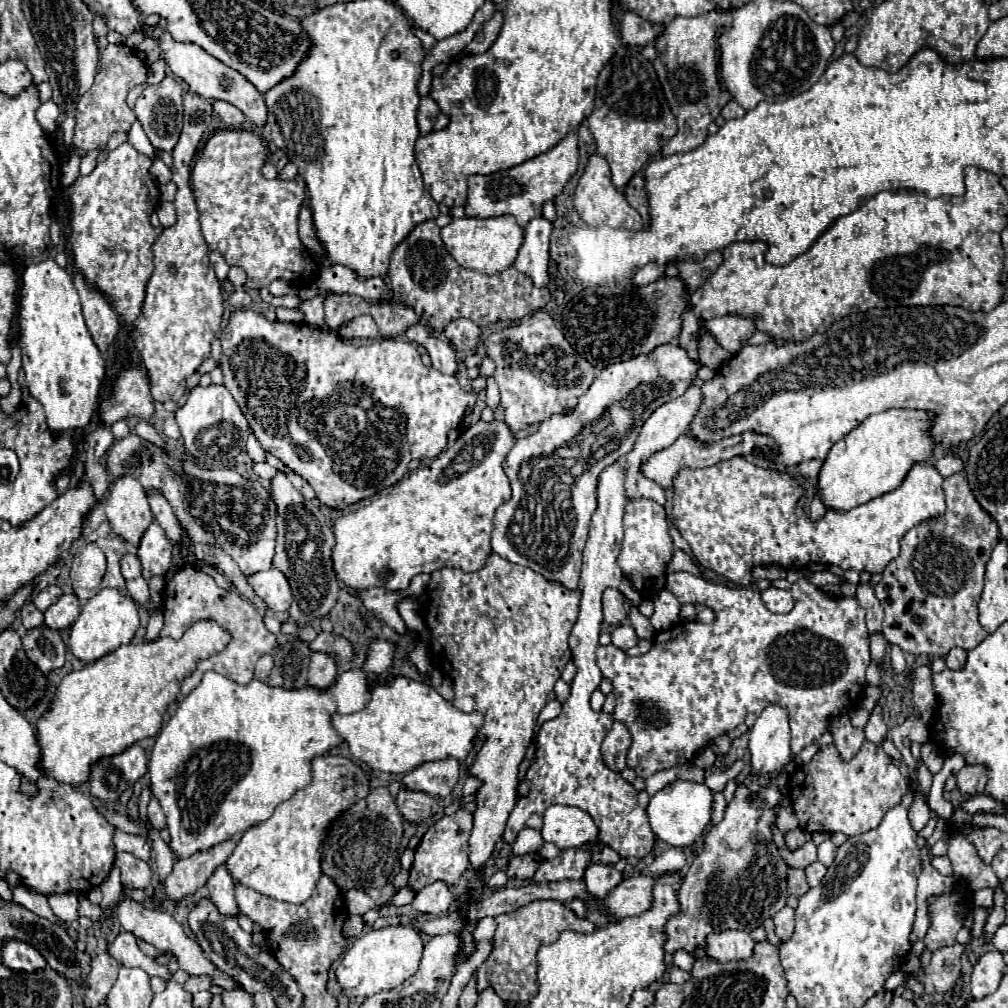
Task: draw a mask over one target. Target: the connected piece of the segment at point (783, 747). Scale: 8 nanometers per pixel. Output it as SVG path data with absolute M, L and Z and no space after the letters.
M778 704L764 708L756 724L750 728L748 736L752 774L770 776L782 772L790 764L790 728L784 708Z

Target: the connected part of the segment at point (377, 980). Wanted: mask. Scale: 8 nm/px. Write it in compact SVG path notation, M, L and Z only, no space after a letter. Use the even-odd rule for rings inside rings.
M388 926L382 930L370 930L354 940L354 944L344 952L336 968L336 982L348 998L370 998L380 990L392 990L408 980L420 964L422 958L420 932L408 926Z

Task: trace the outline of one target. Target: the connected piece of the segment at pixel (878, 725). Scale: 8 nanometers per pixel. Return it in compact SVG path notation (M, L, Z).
M876 704L874 712L872 712L870 720L868 720L868 724L864 726L864 734L866 734L866 740L868 740L868 742L878 744L878 746L882 746L882 742L884 742L886 736L888 736L888 728L886 728L886 724L882 722L882 712L880 712L880 706L878 706L878 704Z

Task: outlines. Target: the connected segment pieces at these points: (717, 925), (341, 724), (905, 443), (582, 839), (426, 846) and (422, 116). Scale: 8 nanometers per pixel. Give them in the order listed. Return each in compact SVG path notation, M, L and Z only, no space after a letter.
M738 786L734 800L726 806L724 820L710 826L704 834L704 850L694 858L690 870L684 876L680 886L680 906L682 914L668 920L668 942L664 946L666 954L674 954L676 950L686 950L694 956L698 948L706 948L706 936L724 930L748 930L750 932L764 924L766 918L774 918L786 906L788 896L788 866L782 860L770 832L770 822L776 816L762 808L762 804L754 802L750 790L746 786Z
M396 676L390 686L384 680L374 684L372 700L362 712L334 714L332 726L346 740L352 756L366 762L372 770L406 774L424 762L446 760L450 756L462 762L474 748L478 730L484 726L484 716L454 708L452 702L444 700L428 684Z
M886 410L868 416L858 428L836 442L820 468L816 492L828 510L848 512L868 500L896 490L912 464L928 460L932 454L932 440L928 438L930 412L916 410Z
M554 804L544 814L540 834L544 842L552 842L558 848L578 848L596 840L596 826L584 810Z
M464 808L456 810L450 816L440 818L430 830L422 836L416 852L414 852L414 866L410 870L410 888L414 892L422 890L428 884L434 884L436 880L446 882L448 886L456 886L466 868L468 862L468 838L472 832L472 814Z
M430 94L422 96L420 108L418 108L418 128L420 128L420 134L428 134L434 128L434 122L436 122L438 114L440 114L440 108L434 102L434 98Z

